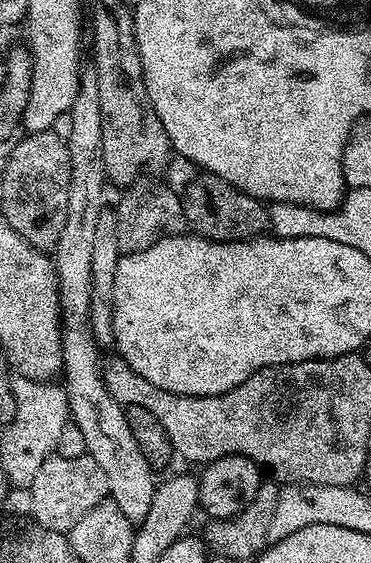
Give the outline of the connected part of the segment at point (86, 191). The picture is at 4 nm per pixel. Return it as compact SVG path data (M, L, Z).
M88 65L80 72L80 88L74 97L74 105L68 110L71 116L71 134L66 140L70 153L70 185L66 193L66 221L62 225L62 233L54 248L56 276L60 282L60 313L62 330L60 344L62 345L62 386L68 395L68 409L71 422L78 425L78 430L86 440L88 456L98 461L102 473L106 473L106 485L110 501L122 509L122 513L133 525L139 525L149 512L150 503L154 498L158 484L154 469L142 457L142 449L138 449L138 441L134 441L134 433L130 433L130 421L126 408L110 397L110 389L104 384L101 348L97 347L92 329L88 325L90 313L90 297L92 296L92 278L90 277L90 260L94 250L94 240L98 229L98 217L106 209L104 203L104 187L106 188L106 165L102 161L102 108L98 102L98 77L95 67Z

